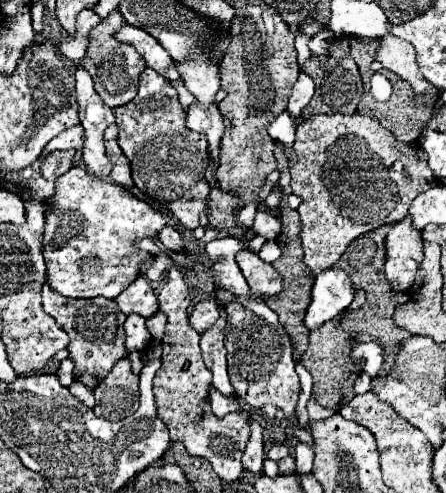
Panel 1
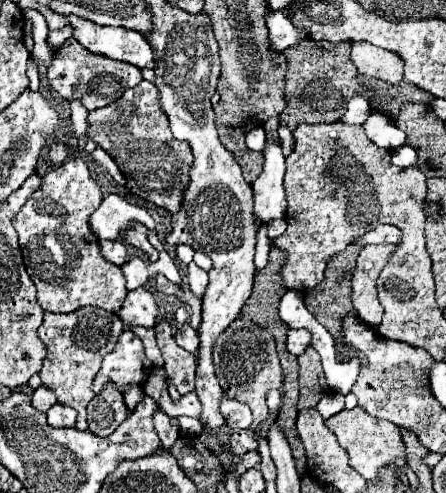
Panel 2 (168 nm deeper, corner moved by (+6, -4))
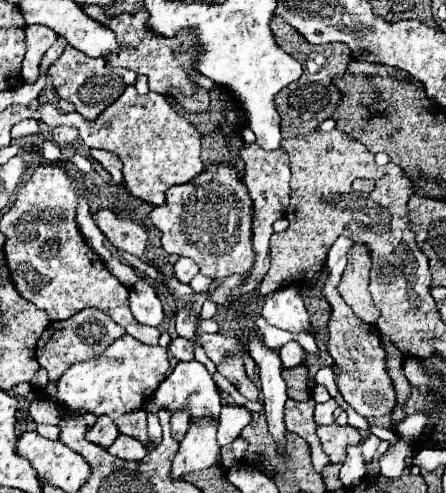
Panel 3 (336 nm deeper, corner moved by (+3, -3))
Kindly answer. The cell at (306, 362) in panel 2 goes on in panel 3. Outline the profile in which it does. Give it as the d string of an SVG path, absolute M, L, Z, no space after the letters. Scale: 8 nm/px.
M299 364L291 370L283 370L283 380L287 384L287 396L293 400L309 400L309 386L307 386L307 366Z

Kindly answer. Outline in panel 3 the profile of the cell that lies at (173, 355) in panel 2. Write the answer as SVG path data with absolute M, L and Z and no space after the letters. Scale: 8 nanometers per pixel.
M178 410L172 414L170 419L171 435L177 441L181 442L189 428L189 414Z

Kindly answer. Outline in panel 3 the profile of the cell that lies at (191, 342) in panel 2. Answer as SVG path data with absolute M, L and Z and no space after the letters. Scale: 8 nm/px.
M175 336L169 346L173 358L177 360L193 360L193 342L183 336Z

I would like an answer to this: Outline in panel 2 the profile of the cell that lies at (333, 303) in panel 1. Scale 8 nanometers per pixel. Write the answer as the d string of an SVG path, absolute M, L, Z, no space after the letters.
M288 331L286 337L286 349L292 355L302 355L306 351L306 347L310 345L310 335L306 335L306 331Z

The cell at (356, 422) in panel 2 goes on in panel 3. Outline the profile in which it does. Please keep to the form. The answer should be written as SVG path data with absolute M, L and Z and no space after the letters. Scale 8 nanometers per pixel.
M329 424L329 426L319 426L317 436L321 438L323 450L329 454L333 464L343 464L347 458L347 448L353 444L361 444L361 434L357 428L345 424Z

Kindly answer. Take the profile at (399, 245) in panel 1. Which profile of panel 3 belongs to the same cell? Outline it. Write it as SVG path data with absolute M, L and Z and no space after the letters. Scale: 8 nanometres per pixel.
M355 244L347 254L347 268L343 272L339 294L343 300L353 306L353 312L367 324L375 324L379 314L377 306L373 306L371 294L369 294L369 272L371 272L371 258L369 248Z

